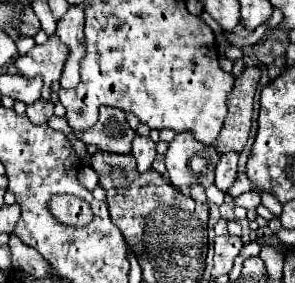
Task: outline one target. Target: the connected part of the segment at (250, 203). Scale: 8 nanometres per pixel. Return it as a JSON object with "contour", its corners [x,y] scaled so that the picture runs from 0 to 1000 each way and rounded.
{"contour":[[[820,682],[786,703],[800,731],[827,731],[834,746],[868,746],[881,731],[881,689],[868,682]]]}

